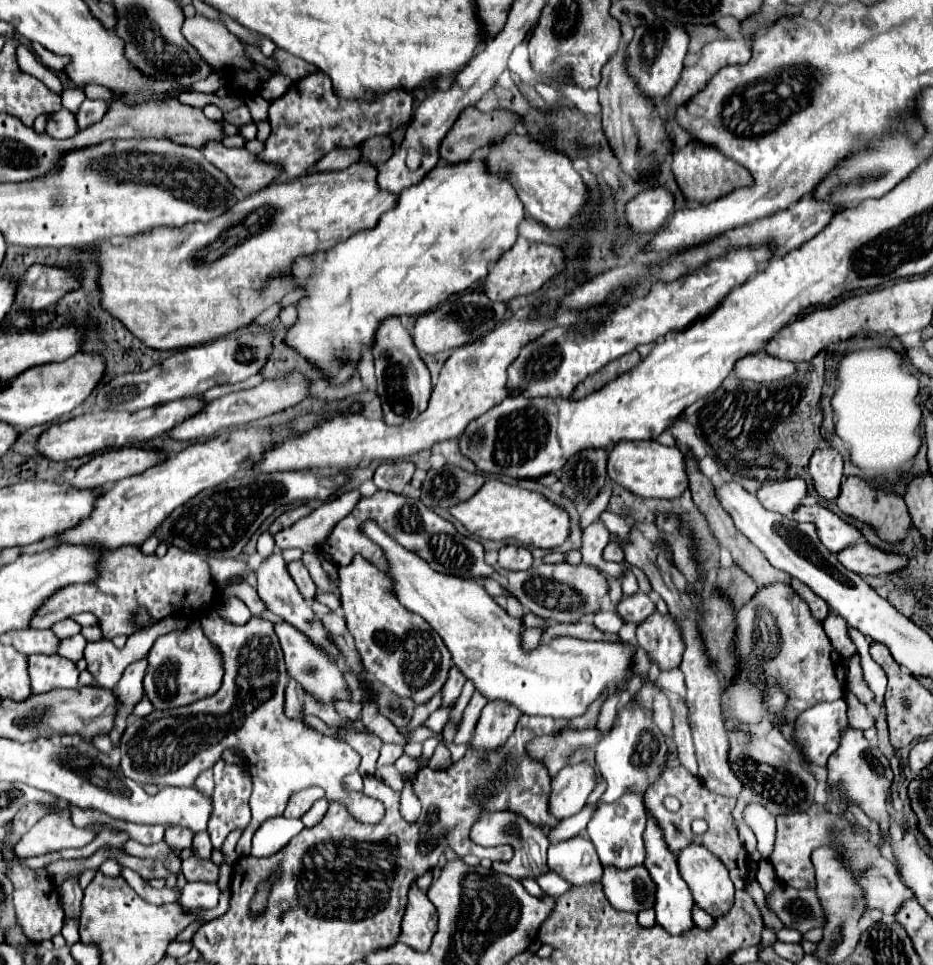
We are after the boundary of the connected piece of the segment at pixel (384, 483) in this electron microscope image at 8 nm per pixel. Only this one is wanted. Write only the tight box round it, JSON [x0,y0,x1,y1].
[373,461,415,493]

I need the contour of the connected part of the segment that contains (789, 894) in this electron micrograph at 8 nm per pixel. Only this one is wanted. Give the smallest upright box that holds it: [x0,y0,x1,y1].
[765,885,823,933]

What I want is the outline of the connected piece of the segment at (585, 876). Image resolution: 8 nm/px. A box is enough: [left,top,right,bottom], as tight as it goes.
[547,835,603,885]

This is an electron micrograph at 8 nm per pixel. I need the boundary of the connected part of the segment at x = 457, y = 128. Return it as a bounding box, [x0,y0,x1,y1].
[439,107,517,163]

